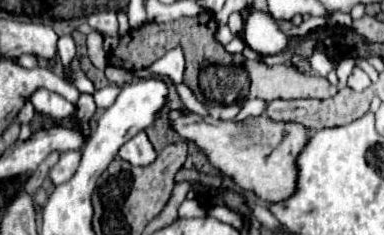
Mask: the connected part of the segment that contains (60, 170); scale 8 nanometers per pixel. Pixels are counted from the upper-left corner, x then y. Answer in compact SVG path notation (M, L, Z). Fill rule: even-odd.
M71 151L71 153L63 153L59 163L49 171L49 179L59 185L63 181L69 181L75 175L75 169L79 167L79 157L81 151Z

